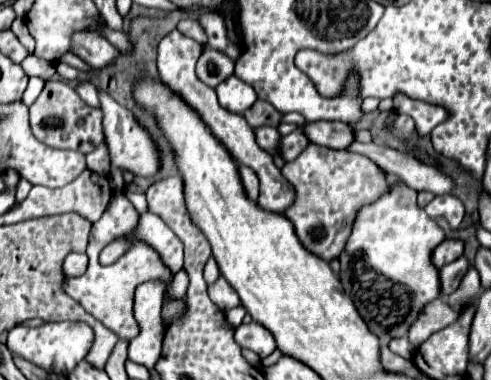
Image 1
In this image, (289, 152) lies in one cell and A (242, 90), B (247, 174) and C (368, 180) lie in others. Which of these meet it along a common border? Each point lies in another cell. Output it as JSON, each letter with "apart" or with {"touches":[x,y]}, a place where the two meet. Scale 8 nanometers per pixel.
{"A":"apart","B":"apart","C":{"touches":[298,154]}}

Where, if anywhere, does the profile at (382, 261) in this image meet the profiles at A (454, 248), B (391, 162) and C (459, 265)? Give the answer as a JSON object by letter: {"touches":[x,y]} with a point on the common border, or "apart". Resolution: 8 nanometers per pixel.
{"A":{"touches":[431,253]},"B":{"touches":[402,180]},"C":{"touches":[439,282]}}

